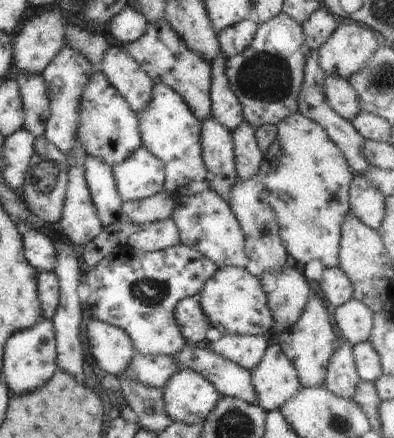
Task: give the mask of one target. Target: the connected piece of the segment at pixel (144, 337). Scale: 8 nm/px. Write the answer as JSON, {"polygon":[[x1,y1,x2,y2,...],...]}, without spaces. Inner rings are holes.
{"polygon":[[182,243,154,252,140,252,128,244,120,245,113,248,98,264,86,270,84,286,88,286,90,294,85,304,94,318,124,330,132,341,136,354,171,357,187,344,176,324,174,316,176,305,182,299,198,296,204,283,217,270,216,264,208,257]]}

